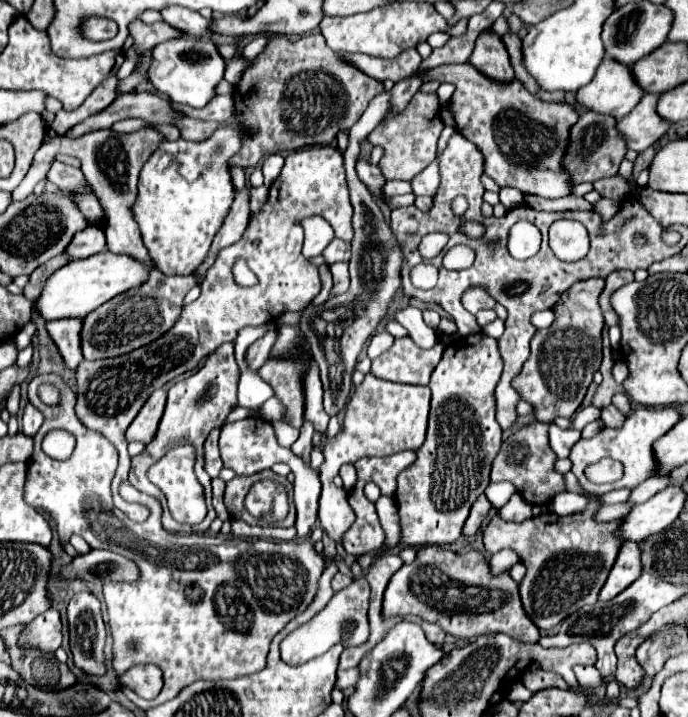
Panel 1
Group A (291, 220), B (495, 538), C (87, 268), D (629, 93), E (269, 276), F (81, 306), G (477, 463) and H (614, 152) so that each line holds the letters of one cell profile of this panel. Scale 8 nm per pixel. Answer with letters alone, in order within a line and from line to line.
A E
B
C F
D
G
H

